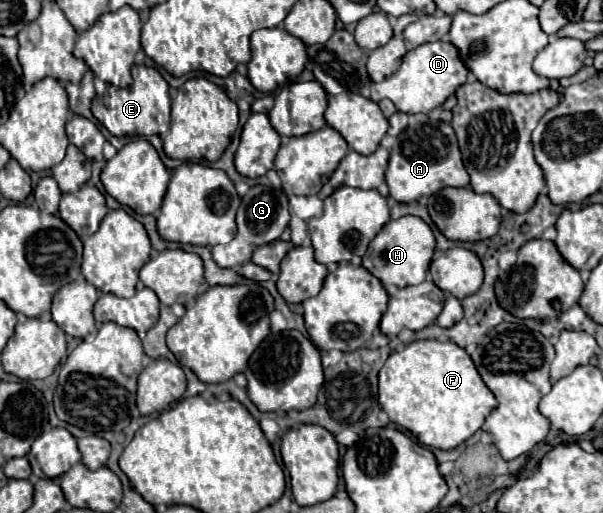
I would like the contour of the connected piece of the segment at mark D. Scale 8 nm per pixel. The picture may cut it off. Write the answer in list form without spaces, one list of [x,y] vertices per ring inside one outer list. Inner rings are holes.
[[[435,41],[423,43],[405,53],[401,67],[383,79],[381,83],[371,83],[371,99],[391,99],[393,105],[409,115],[417,113],[431,113],[435,107],[443,105],[449,95],[457,91],[465,83],[469,75],[469,67],[463,63],[459,49],[451,41]]]

